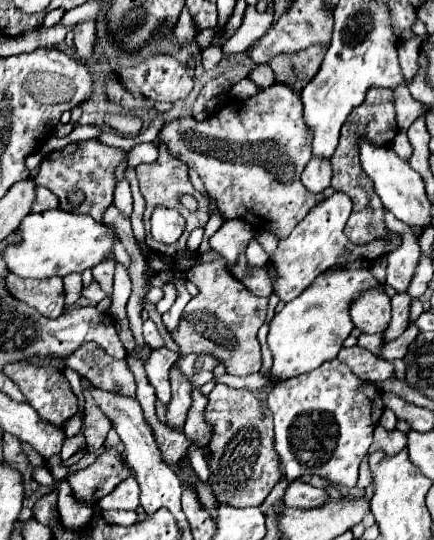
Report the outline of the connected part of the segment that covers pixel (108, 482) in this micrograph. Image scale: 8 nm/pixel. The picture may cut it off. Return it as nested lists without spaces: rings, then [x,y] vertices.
[[[106,448],[106,452],[88,468],[74,472],[66,478],[72,486],[72,496],[78,502],[98,504],[98,500],[110,494],[124,478],[130,476],[122,454]]]

